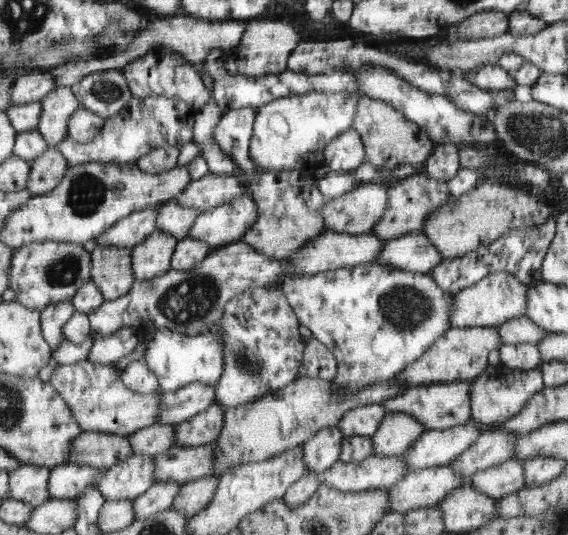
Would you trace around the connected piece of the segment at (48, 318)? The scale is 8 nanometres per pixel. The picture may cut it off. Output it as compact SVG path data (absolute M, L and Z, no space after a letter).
M71 300L50 304L41 309L41 331L44 333L45 341L51 346L51 355L61 343L64 343L62 330L74 313L76 308Z

